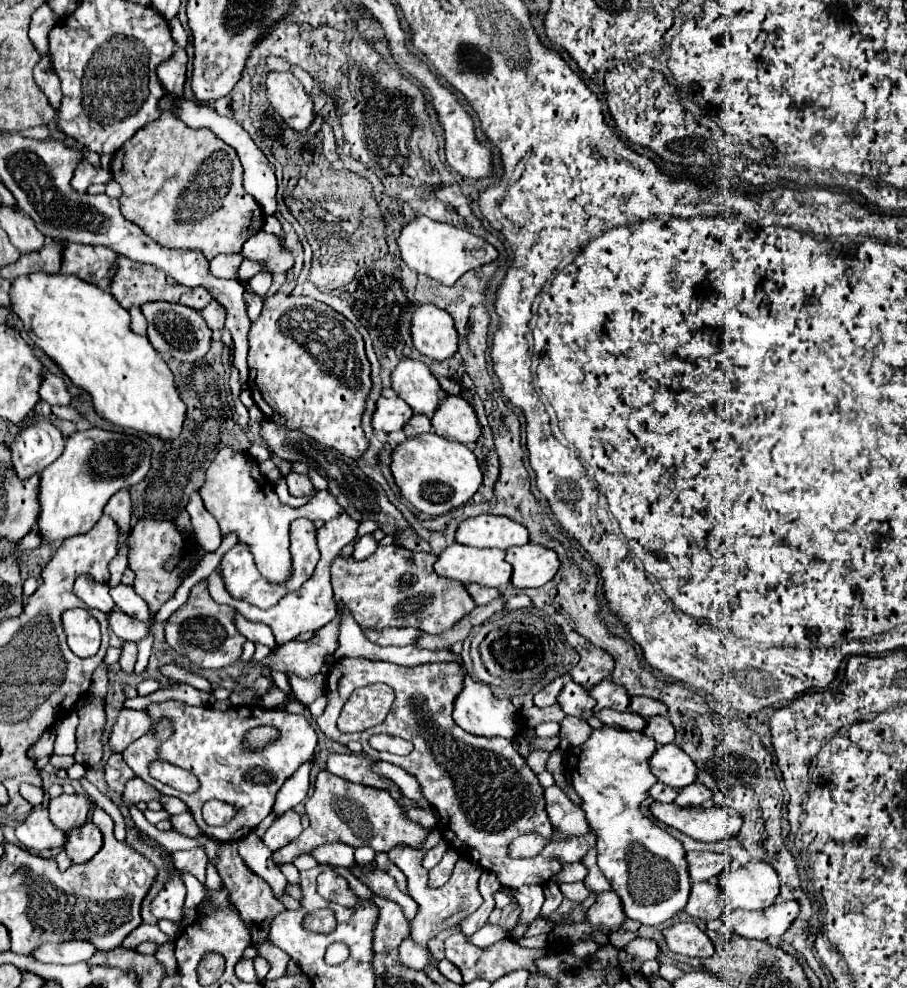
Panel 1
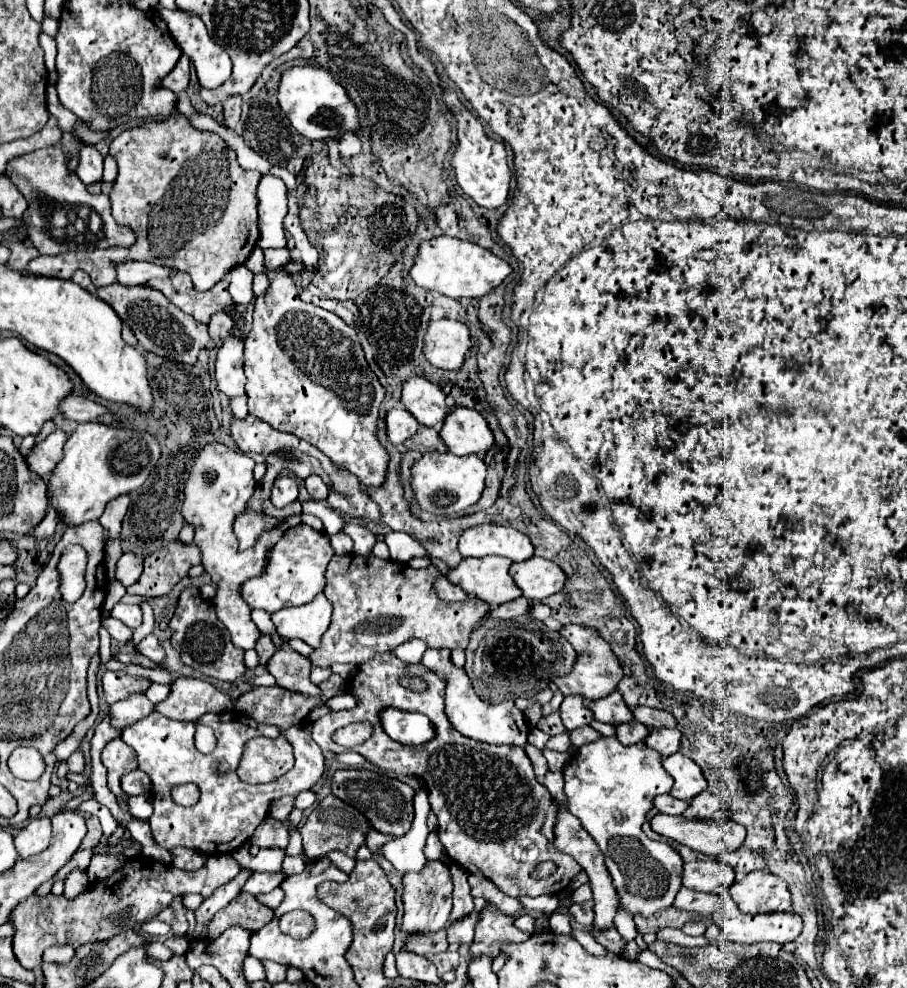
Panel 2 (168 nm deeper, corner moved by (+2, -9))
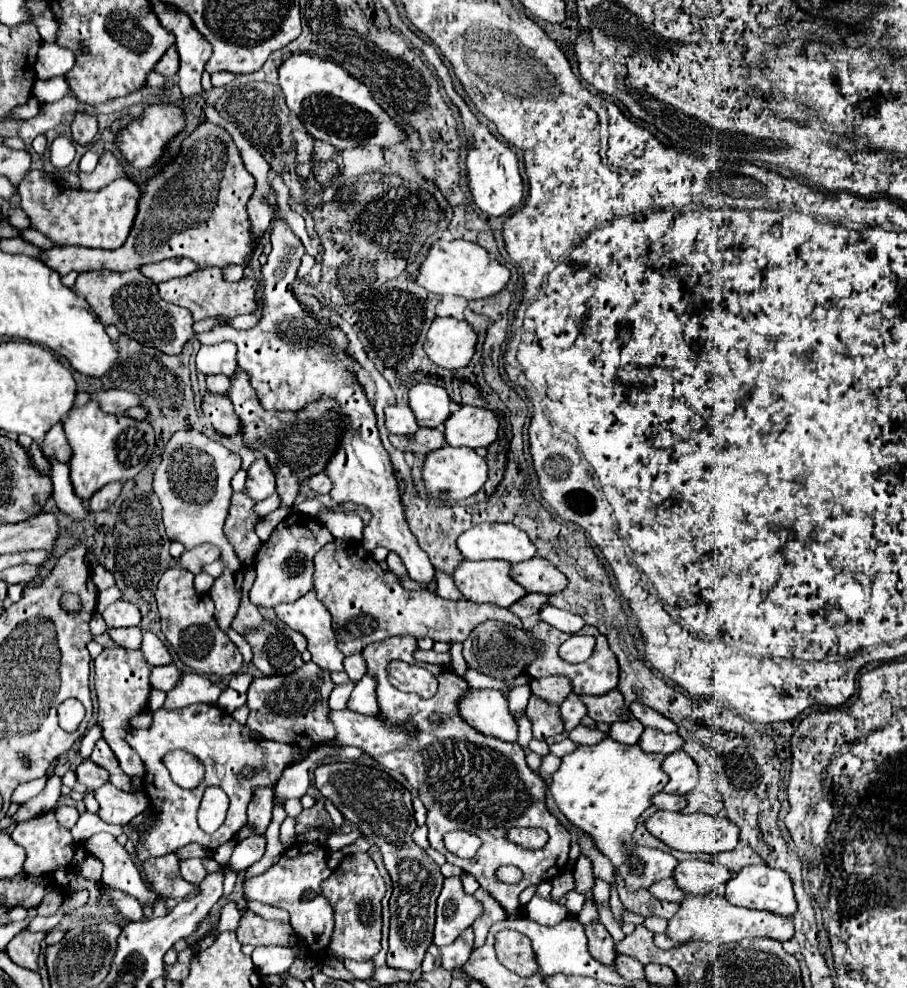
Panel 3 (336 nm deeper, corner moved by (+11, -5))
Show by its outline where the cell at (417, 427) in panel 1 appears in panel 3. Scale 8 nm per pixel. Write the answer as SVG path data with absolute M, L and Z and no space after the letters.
M419 427L419 431L413 437L413 443L415 443L415 451L429 453L429 451L435 451L435 449L443 447L445 437L443 437L443 433L439 429L423 429L423 427Z

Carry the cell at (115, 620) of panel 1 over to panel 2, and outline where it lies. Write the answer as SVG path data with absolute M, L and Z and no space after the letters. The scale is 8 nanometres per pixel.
M148 635L142 643L140 643L140 647L138 647L148 659L152 659L154 663L162 663L164 661L164 657L166 657L166 653L164 653L164 649L162 649L162 645L158 643L158 639L154 637L154 635Z

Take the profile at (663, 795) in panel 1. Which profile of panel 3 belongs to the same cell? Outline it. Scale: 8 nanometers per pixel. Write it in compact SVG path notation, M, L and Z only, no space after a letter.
M657 793L657 795L653 795L651 801L657 809L665 809L665 811L681 811L687 805L685 797L669 795L669 793Z

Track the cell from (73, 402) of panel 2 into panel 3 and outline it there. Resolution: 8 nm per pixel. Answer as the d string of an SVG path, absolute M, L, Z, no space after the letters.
M111 389L111 391L101 391L93 393L91 401L95 401L105 413L123 413L125 409L139 405L137 395L123 391L123 389Z

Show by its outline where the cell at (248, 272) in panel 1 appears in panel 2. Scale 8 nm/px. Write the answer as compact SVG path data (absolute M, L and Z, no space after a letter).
M266 249L264 255L266 255L266 267L268 267L268 269L278 269L278 267L284 265L284 263L288 261L288 257L290 257L288 249Z

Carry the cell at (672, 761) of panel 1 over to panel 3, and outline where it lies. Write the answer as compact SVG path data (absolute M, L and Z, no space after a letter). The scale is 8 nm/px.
M675 751L665 757L663 771L669 775L669 783L665 785L667 793L687 795L697 785L697 765L685 751Z

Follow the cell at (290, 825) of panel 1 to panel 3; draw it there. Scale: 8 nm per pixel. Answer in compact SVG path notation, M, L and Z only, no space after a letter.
M261 787L255 789L253 799L247 807L247 827L255 835L265 835L269 823L271 823L271 811L273 811L273 789L271 787Z

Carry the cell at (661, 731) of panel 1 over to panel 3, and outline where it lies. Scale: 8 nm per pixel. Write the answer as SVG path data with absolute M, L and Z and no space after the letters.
M645 729L639 739L639 745L647 753L669 755L683 747L683 739L679 737L679 733L661 733L657 729Z

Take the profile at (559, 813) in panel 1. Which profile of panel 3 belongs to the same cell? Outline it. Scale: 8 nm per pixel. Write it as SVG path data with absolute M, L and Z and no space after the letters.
M593 921L593 923L585 925L585 933L587 933L587 939L589 939L591 955L605 965L613 965L615 943L613 943L609 931L605 929L605 925L601 921Z

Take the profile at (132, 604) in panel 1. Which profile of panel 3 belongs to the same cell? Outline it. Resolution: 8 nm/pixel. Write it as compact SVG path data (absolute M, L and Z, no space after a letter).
M121 599L103 611L103 619L107 627L135 627L141 621L141 613L137 605Z

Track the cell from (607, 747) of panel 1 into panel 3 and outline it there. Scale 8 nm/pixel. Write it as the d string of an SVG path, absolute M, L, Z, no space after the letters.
M605 737L597 745L581 745L565 755L549 785L561 813L595 839L597 849L613 863L629 891L649 889L653 883L671 877L677 865L677 859L669 853L633 845L633 813L643 813L651 805L651 797L661 793L667 783L661 769L663 759L661 753L645 753L639 745L621 745Z

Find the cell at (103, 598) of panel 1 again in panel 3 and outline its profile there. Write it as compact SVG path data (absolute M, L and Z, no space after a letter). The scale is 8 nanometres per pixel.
M123 627L123 629L107 629L109 637L119 645L119 647L125 647L125 649L139 649L141 645L141 629L139 627Z

